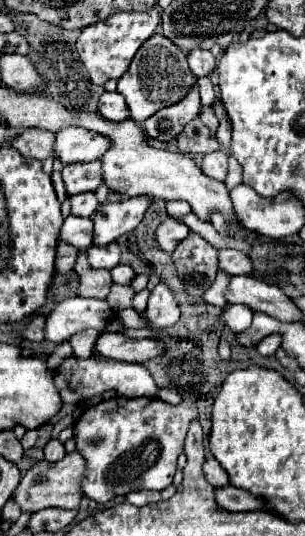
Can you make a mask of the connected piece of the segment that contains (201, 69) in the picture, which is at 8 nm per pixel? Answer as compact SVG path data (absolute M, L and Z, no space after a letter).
M194 48L194 50L188 52L188 66L190 66L194 76L198 76L198 78L200 76L208 76L216 68L216 58L212 56L210 50Z

